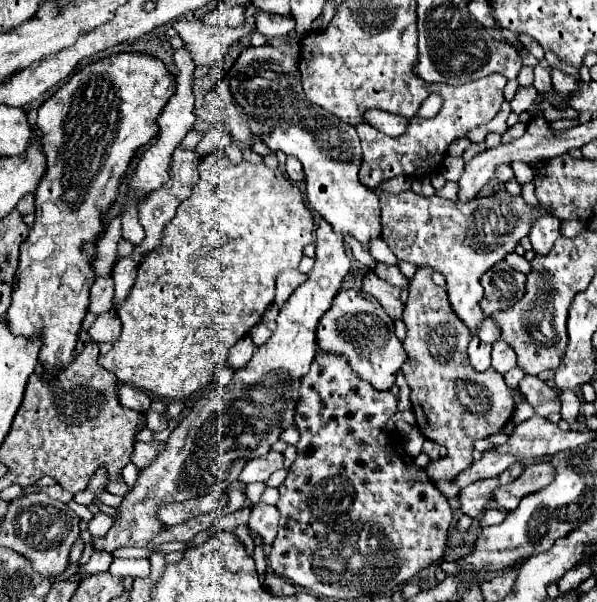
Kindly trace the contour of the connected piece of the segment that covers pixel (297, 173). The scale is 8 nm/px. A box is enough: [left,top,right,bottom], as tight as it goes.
[284,157,304,183]

